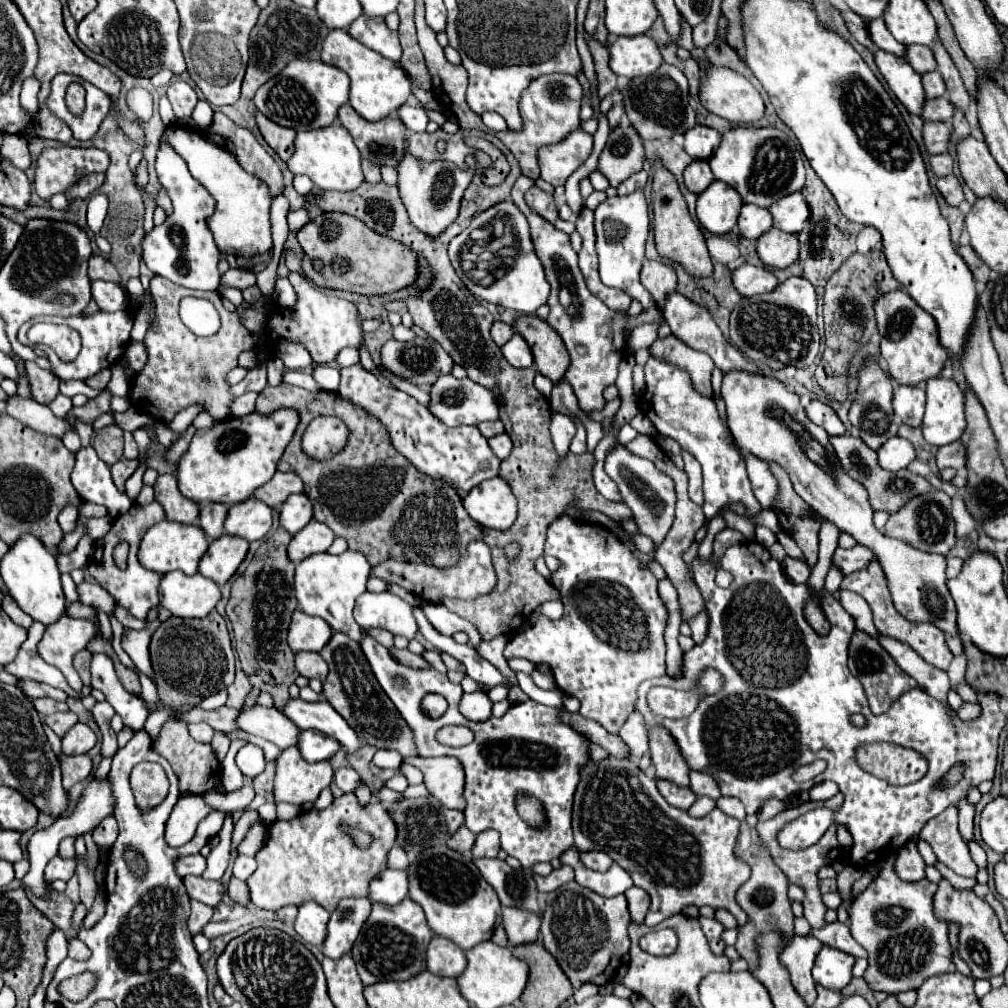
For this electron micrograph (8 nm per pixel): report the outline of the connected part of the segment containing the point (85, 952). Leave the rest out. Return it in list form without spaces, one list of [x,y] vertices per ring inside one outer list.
[[[78,938],[70,940],[70,944],[68,944],[68,956],[70,958],[74,958],[74,960],[88,960],[90,954],[92,952],[90,952],[90,948],[84,942],[80,942]]]

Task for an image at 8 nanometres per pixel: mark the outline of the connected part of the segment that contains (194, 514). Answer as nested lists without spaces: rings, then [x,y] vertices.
[[[174,474],[158,476],[154,488],[154,500],[164,508],[166,520],[180,524],[196,524],[198,522],[198,504],[184,498],[178,490],[178,482]]]

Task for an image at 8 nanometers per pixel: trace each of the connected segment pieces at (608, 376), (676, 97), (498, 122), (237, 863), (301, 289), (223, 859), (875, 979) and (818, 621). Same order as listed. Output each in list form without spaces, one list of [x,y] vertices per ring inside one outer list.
[[[520,176],[512,188],[512,202],[524,212],[530,224],[530,234],[536,244],[536,254],[544,264],[546,280],[552,286],[548,306],[550,316],[548,324],[562,336],[568,354],[570,354],[570,366],[566,370],[566,380],[572,384],[574,394],[578,398],[582,412],[602,410],[606,400],[602,398],[602,392],[606,386],[614,384],[618,378],[618,366],[626,348],[626,334],[642,324],[652,324],[662,320],[662,312],[658,308],[646,308],[638,316],[628,316],[628,312],[612,312],[600,298],[592,296],[588,292],[588,286],[584,284],[584,276],[578,268],[578,254],[574,252],[570,238],[566,232],[560,232],[554,224],[532,212],[524,202],[524,192],[534,186],[534,180],[528,176]]]
[[[664,62],[652,76],[634,78],[628,84],[628,88],[622,92],[622,96],[624,96],[628,120],[644,140],[672,138],[674,134],[688,132],[696,124],[694,110],[688,104],[688,80],[684,72],[672,64]]]
[[[484,112],[484,114],[482,114],[482,120],[484,120],[484,124],[486,124],[492,132],[500,132],[500,130],[508,128],[508,126],[506,126],[506,120],[504,120],[498,112]]]
[[[242,854],[234,860],[234,876],[236,876],[238,880],[248,880],[248,878],[250,878],[250,876],[248,876],[248,860],[252,860],[252,858],[242,856]]]
[[[290,272],[289,281],[298,294],[298,302],[294,308],[276,308],[268,314],[266,328],[268,328],[268,338],[272,344],[268,344],[266,348],[274,348],[276,340],[288,338],[288,340],[304,344],[310,350],[312,360],[316,364],[328,364],[328,362],[336,360],[336,356],[342,348],[360,348],[362,346],[364,330],[358,320],[358,310],[352,302],[322,294],[300,272]]]
[[[232,814],[226,816],[226,822],[222,826],[218,836],[220,837],[220,844],[216,848],[212,848],[212,852],[206,858],[206,870],[204,870],[204,878],[208,880],[220,880],[228,868],[230,862],[230,840],[232,840],[234,824]]]
[[[894,856],[886,858],[878,876],[850,904],[850,932],[868,952],[868,970],[864,972],[864,980],[872,990],[886,994],[916,990],[930,976],[954,970],[952,948],[948,944],[948,924],[936,920],[932,912],[936,884],[926,878],[918,882],[900,880],[894,862]]]
[[[816,602],[806,604],[806,608],[804,608],[804,616],[806,616],[808,624],[810,624],[820,636],[824,636],[824,634],[830,630],[830,624],[828,624],[828,620],[824,618],[824,614],[822,614],[822,610],[820,610],[820,606],[818,606]]]

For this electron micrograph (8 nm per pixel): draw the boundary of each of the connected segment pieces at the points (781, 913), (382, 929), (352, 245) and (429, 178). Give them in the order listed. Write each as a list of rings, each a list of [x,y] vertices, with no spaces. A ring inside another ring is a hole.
[[[742,822],[738,840],[736,840],[736,856],[740,856],[740,860],[744,860],[750,868],[752,868],[752,876],[748,878],[748,882],[744,886],[740,886],[740,890],[736,892],[736,902],[740,904],[740,908],[746,910],[748,914],[748,922],[744,926],[738,928],[738,940],[736,940],[736,950],[738,954],[748,960],[750,968],[754,968],[758,964],[758,954],[756,954],[756,944],[754,938],[762,932],[770,932],[770,930],[780,930],[784,932],[788,938],[794,934],[792,932],[792,920],[794,914],[790,910],[790,900],[788,900],[788,878],[784,874],[778,872],[778,866],[774,864],[772,856],[768,856],[768,852],[764,852],[764,848],[760,850],[760,840],[756,840],[756,830],[752,826],[748,826],[746,822]]]
[[[404,898],[396,906],[372,904],[372,914],[364,922],[352,948],[352,958],[358,966],[362,984],[370,986],[382,980],[408,980],[426,970],[426,948],[430,938],[432,930],[426,924],[424,912],[410,898]]]
[[[326,212],[308,222],[298,230],[298,242],[304,250],[302,270],[318,288],[346,290],[362,296],[382,296],[392,294],[402,288],[410,288],[418,280],[418,254],[408,250],[408,246],[380,236],[366,228],[366,224],[350,214]],[[318,256],[324,260],[324,272],[316,274],[312,270],[312,258]]]
[[[406,150],[400,164],[396,166],[396,172],[398,172],[400,198],[410,214],[412,224],[426,234],[436,236],[456,220],[458,208],[460,208],[460,198],[474,174],[474,160],[468,160],[468,168],[462,170],[454,162],[448,162],[448,160],[434,160],[434,162],[416,160]]]

